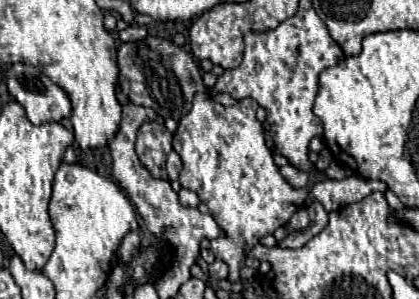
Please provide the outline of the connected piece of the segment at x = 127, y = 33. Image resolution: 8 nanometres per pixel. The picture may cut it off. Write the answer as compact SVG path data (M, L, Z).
M129 25L127 29L123 29L119 33L119 39L121 41L137 41L137 39L145 39L145 35L149 35L149 31L145 27L139 27L139 25Z

